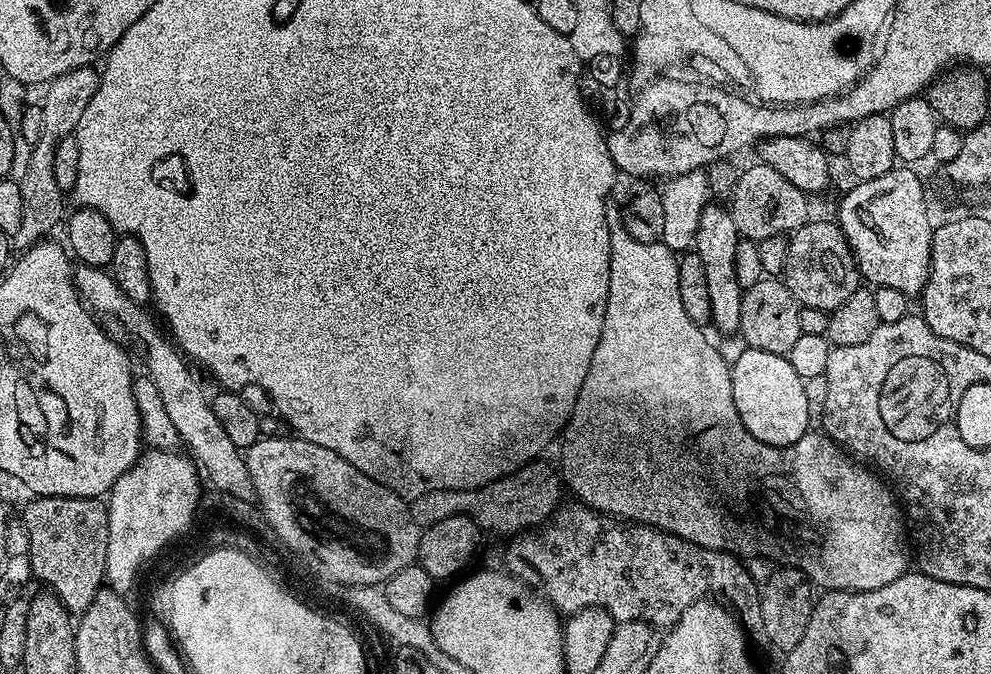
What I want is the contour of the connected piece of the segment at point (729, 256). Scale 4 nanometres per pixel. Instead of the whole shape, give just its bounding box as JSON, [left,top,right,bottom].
[694,202,744,333]

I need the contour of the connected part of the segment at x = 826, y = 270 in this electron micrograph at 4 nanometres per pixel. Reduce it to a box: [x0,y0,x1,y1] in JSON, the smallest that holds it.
[782,219,861,312]

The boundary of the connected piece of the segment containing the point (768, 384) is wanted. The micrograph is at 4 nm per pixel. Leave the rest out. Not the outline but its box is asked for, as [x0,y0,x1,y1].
[731,347,810,448]

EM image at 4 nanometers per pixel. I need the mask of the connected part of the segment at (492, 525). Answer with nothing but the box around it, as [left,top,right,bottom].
[411,458,562,538]

